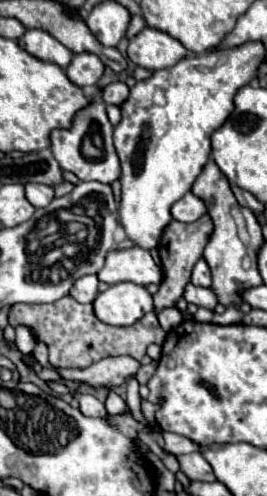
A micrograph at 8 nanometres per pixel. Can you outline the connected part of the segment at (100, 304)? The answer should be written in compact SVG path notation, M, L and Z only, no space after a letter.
M135 283L111 285L93 301L95 317L109 325L133 325L151 311L155 311L151 293Z

